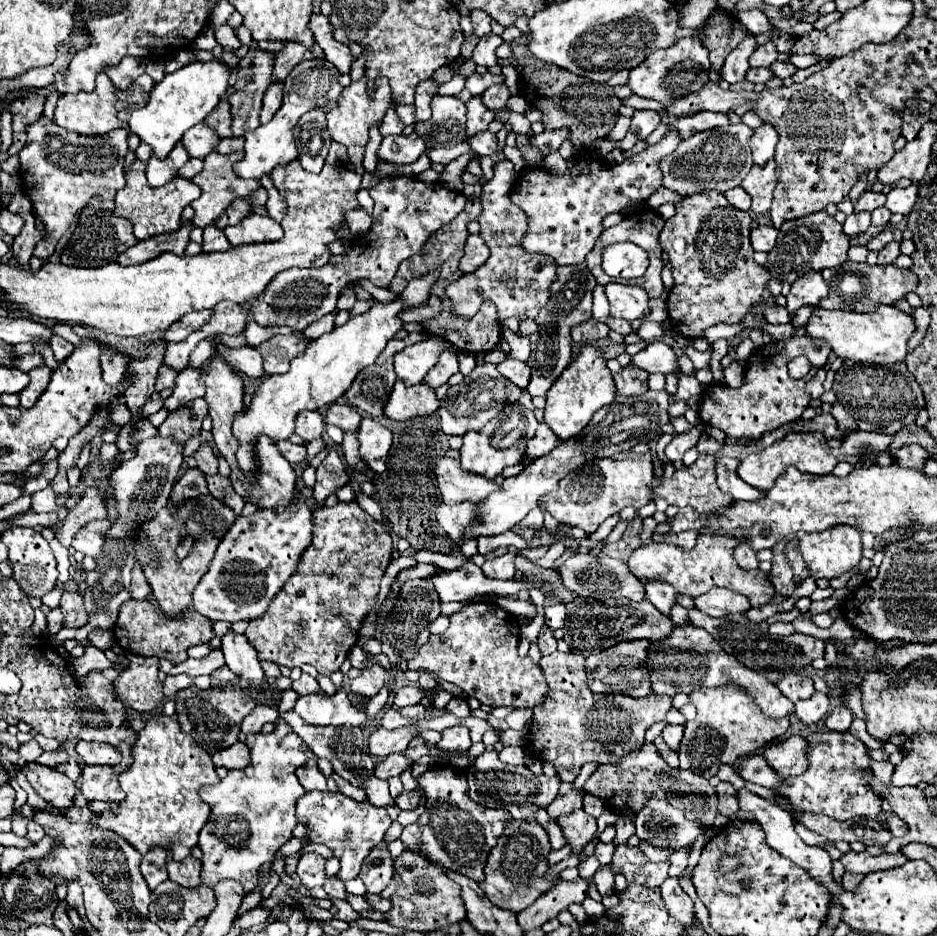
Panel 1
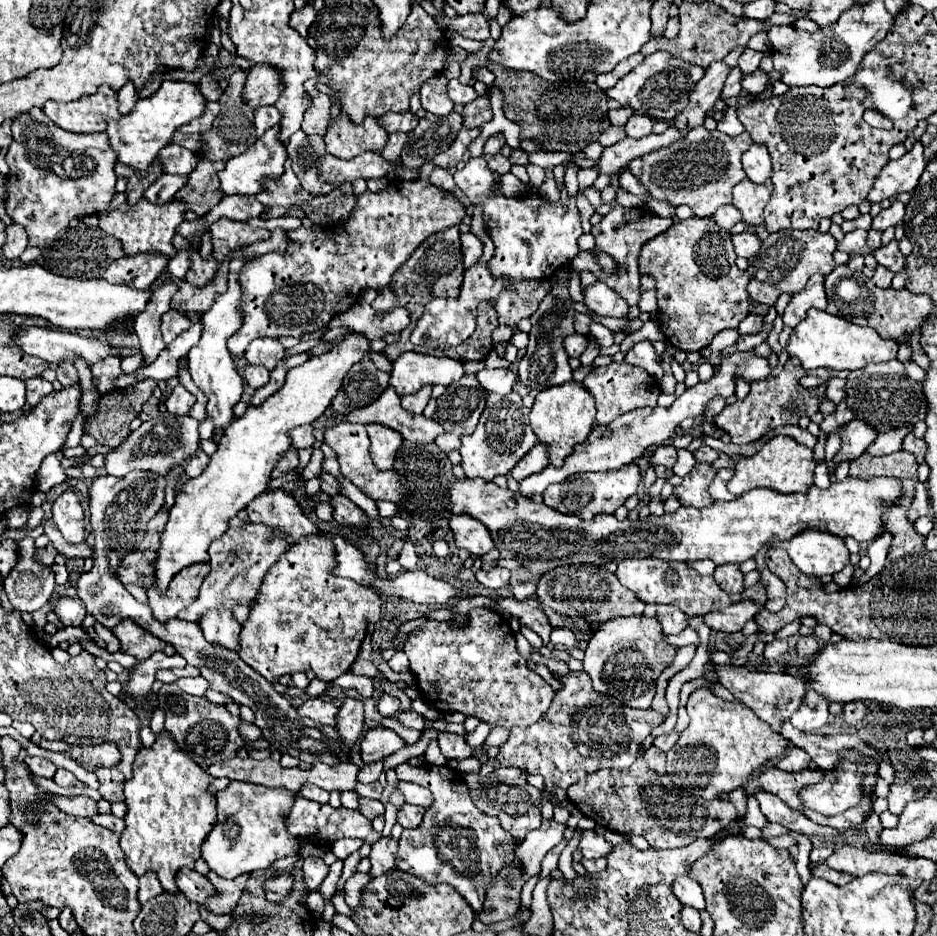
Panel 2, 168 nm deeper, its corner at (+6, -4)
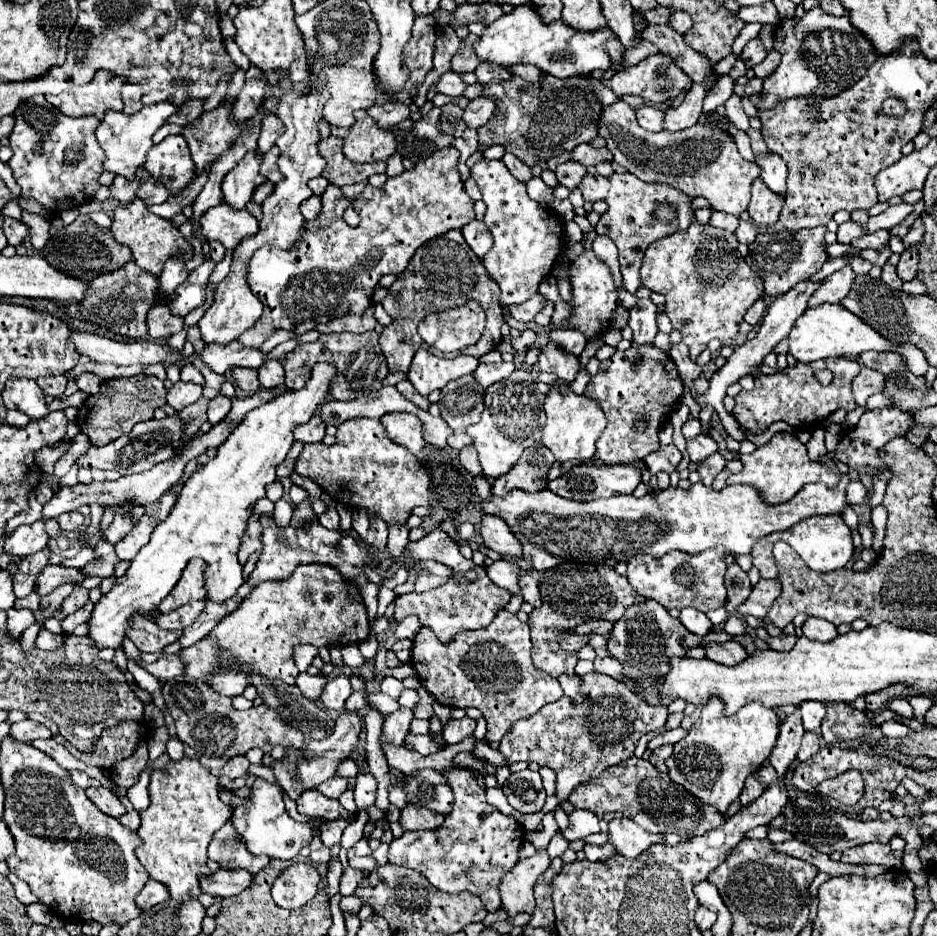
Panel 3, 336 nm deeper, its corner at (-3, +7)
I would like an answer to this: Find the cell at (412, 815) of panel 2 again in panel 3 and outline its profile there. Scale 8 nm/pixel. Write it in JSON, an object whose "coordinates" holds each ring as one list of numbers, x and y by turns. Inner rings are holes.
{"coordinates":[[406,806,400,816,400,826,404,830,434,830,440,828,442,822,444,822,442,814,422,806]]}

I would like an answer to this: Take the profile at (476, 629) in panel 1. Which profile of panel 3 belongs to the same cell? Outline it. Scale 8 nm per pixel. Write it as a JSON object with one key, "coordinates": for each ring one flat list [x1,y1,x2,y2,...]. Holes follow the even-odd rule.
{"coordinates":[[500,610,498,616,494,618,494,622,484,628,484,630,474,630,474,632,460,632,458,636,454,636,454,640,450,640,448,644,442,644,440,640,436,640,434,632,430,628,420,628,420,632,414,638,414,646,412,646,412,666,422,682,422,686,444,706,450,708,468,708,474,706,484,714,484,720,488,724,488,732,486,732,486,740,502,740,510,730,512,724,516,720,522,718,530,718,534,716,542,706,556,702,564,696,560,684,556,678,552,678,550,674,538,670,532,660,530,660,530,628,526,622,520,622,516,614,508,612,508,610]]}

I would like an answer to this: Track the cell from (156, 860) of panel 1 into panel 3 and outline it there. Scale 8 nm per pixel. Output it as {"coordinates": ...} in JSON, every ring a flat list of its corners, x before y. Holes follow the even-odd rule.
{"coordinates":[[148,880,146,886,142,888,142,892,136,896,136,904,138,904,138,908,148,910,148,908,152,908,152,906,156,906,160,902,166,902,168,898,170,898,170,894,160,882]]}

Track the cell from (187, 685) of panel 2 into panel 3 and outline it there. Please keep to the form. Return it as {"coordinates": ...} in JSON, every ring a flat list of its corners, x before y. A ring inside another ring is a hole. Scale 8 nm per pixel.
{"coordinates":[[222,672,222,674,216,674,216,676,210,676,210,680,206,680,208,686,212,686,216,692,224,694,224,696,238,696,244,692,246,686,250,686,250,676,244,674,244,672]]}

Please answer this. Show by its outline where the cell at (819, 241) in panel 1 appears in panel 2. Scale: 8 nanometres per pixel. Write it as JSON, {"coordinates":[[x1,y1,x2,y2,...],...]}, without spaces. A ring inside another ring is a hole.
{"coordinates":[[817,229,813,231,779,231,771,233,755,257,749,259,747,273,751,275,751,281,747,285,749,297,757,303,775,305,777,297,781,293,797,293,805,287,807,277,821,273,829,275,835,269,833,251,837,249,837,241,831,233,821,233]]}

